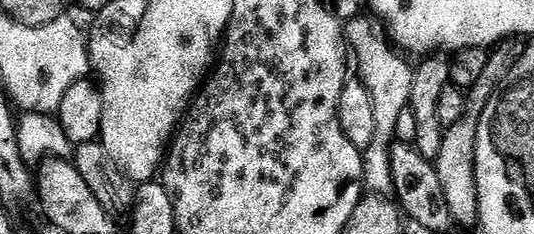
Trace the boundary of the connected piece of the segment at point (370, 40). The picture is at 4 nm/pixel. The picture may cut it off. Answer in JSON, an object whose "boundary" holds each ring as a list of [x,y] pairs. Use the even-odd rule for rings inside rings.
{"boundary":[[[359,16],[345,23],[344,33],[349,53],[358,61],[357,77],[368,88],[372,96],[372,113],[376,115],[376,132],[372,144],[364,152],[362,176],[364,186],[370,192],[392,191],[392,171],[389,163],[390,145],[395,141],[394,129],[400,112],[408,109],[412,96],[414,66],[401,58],[403,55],[396,49],[388,37],[386,23],[377,16]]]}

